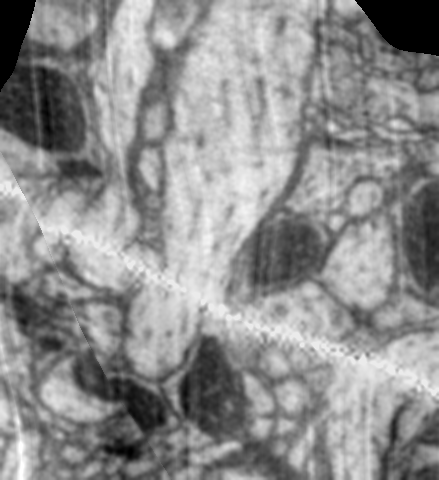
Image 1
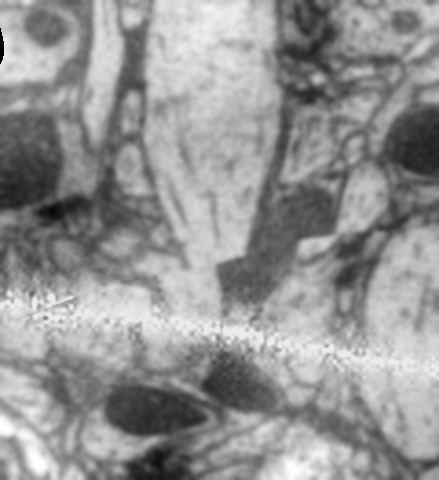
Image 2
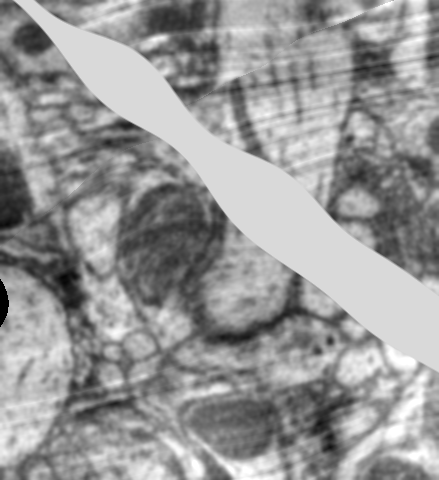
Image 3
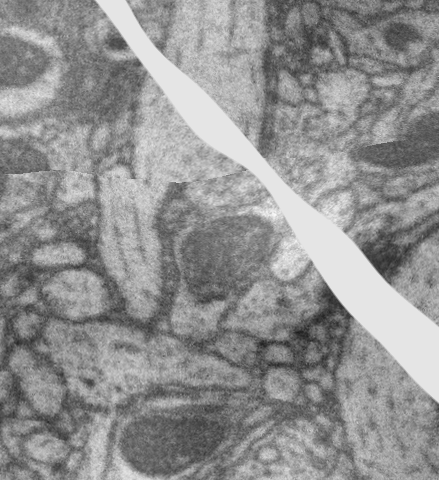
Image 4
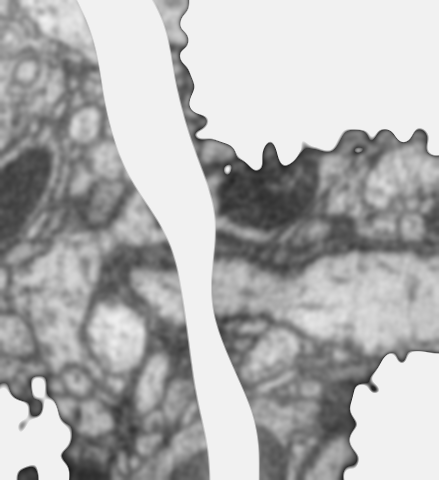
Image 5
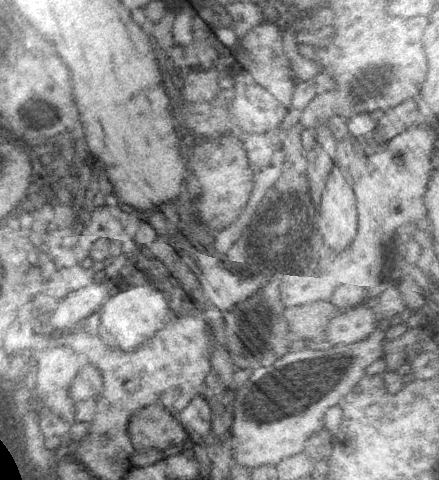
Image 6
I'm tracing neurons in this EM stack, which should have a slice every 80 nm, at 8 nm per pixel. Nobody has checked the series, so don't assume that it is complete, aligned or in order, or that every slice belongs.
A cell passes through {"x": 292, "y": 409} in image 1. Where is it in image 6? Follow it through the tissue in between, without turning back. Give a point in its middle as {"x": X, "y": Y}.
{"x": 354, "y": 325}

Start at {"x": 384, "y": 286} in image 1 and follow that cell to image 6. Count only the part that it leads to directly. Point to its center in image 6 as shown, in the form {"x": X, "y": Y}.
{"x": 337, "y": 216}

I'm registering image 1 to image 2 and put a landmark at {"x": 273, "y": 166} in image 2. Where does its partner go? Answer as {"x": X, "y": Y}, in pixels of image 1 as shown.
{"x": 280, "y": 192}

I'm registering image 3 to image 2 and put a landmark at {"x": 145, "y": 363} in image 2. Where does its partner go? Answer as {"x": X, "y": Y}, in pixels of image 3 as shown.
{"x": 258, "y": 369}

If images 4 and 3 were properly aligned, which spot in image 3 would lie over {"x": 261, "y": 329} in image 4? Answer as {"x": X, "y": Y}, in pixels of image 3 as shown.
{"x": 118, "y": 333}

